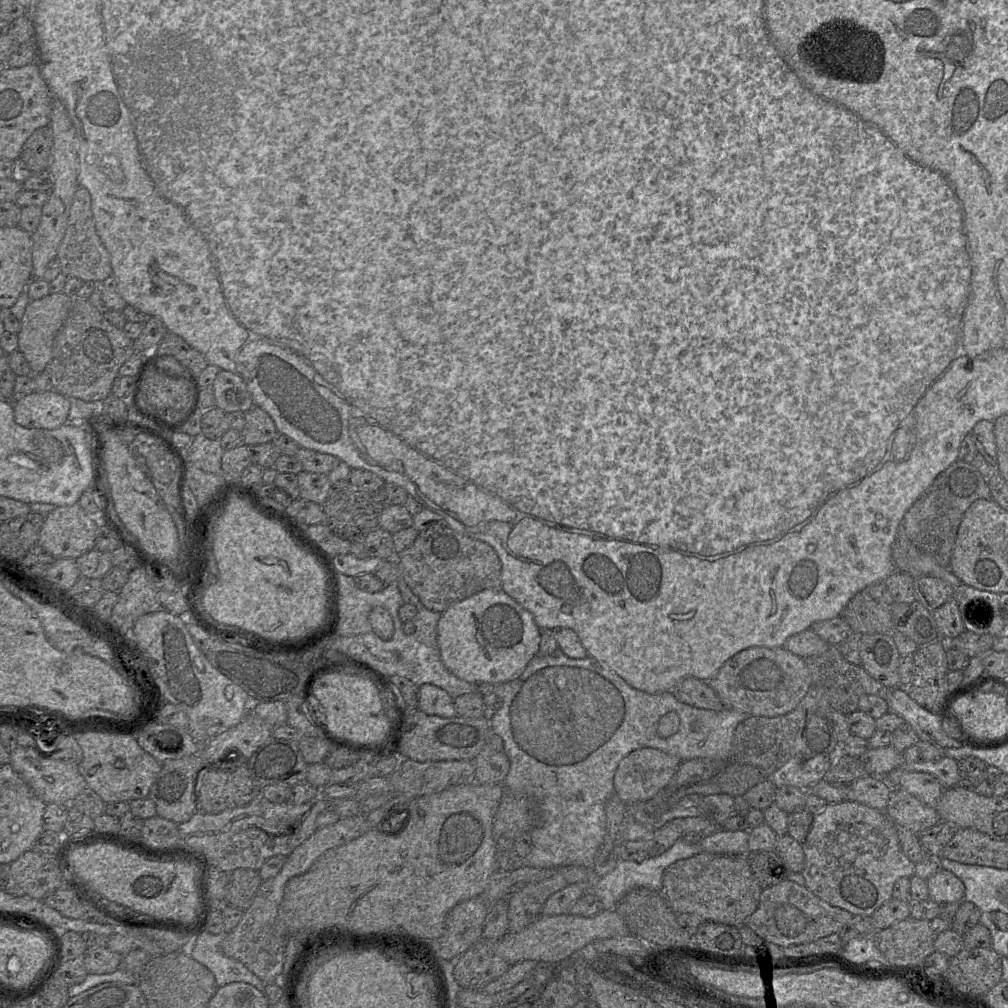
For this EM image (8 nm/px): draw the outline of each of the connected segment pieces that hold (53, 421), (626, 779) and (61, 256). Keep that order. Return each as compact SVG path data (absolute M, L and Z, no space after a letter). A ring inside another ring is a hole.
M55 390L36 391L23 396L9 400L13 405L15 422L25 428L44 428L55 429L68 422L70 402L68 397Z
M655 748L632 751L618 764L613 778L614 793L626 804L648 801L669 787L681 760Z
M78 187L71 205L65 235L57 252L61 273L82 281L101 283L112 275L111 256L97 234L89 191Z

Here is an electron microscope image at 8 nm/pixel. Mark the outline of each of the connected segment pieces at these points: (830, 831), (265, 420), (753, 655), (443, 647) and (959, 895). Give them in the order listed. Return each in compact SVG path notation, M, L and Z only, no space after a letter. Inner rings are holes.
M855 801L826 804L814 815L802 846L805 863L801 873L805 886L828 904L842 908L852 915L871 916L892 898L893 886L898 879L915 875L915 864L903 853L894 822L885 811Z
M254 405L245 412L245 425L241 432L247 446L271 442L278 434L272 418L260 407Z
M754 646L728 659L708 683L725 709L741 711L752 716L776 717L797 707L812 685L812 676L804 659L783 646Z
M486 589L450 605L437 624L437 644L444 666L458 678L469 683L501 684L519 677L528 663L538 655L541 629L532 614L502 589Z
M939 868L927 879L929 898L938 904L960 903L964 900L962 881L948 870Z

